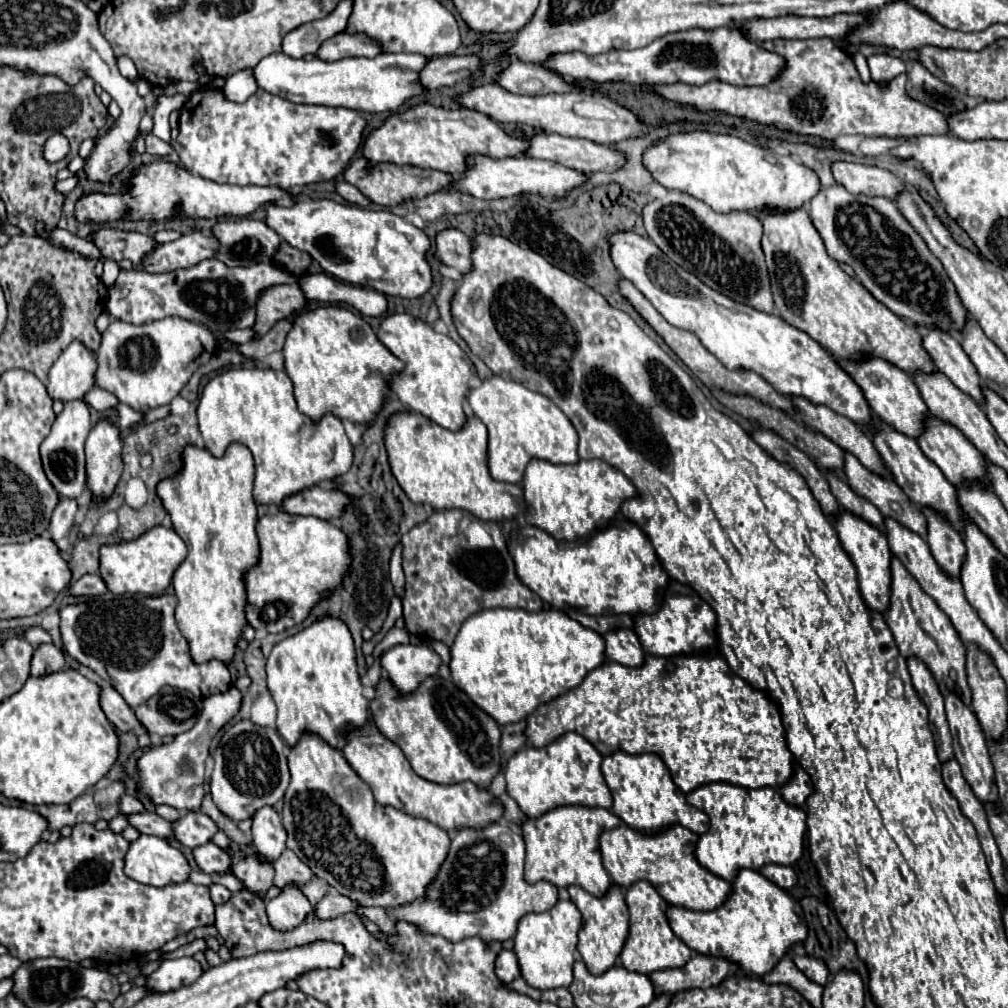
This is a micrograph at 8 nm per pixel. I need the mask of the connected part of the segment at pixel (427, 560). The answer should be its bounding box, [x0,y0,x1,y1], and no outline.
[403,510,543,646]

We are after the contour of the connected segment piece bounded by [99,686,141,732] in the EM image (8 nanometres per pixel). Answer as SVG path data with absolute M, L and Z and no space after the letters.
M101 686L99 704L105 712L105 716L119 728L119 730L135 730L141 728L139 720L135 718L133 710L127 706L127 702L121 698L121 694L113 686Z

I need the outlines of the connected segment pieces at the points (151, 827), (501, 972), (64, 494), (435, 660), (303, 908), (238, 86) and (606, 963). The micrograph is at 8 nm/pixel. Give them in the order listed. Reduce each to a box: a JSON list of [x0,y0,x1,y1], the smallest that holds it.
[[127,812,171,838],[495,950,519,982],[41,400,91,500],[381,644,441,696],[267,886,311,932],[223,70,257,104],[567,884,629,974]]

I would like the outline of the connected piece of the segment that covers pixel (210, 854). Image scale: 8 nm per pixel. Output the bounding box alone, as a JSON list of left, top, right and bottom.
[193,842,231,874]

